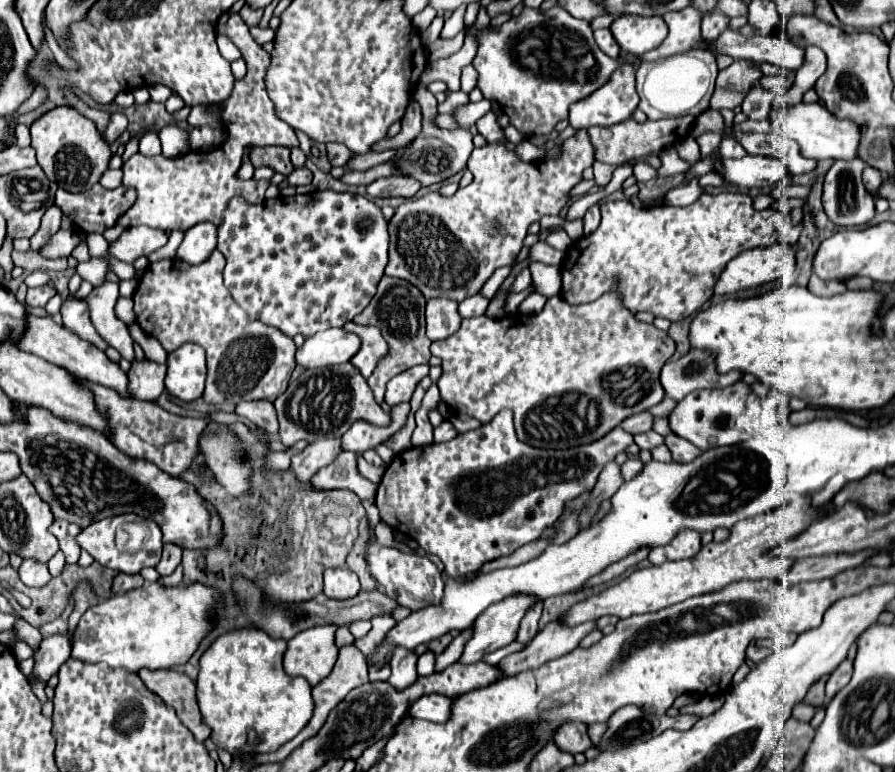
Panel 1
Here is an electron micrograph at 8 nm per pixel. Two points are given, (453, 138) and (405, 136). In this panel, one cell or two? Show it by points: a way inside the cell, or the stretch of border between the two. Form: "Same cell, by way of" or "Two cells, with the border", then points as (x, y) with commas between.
Two cells, with the border (395, 150), (410, 145), (421, 131), (421, 108), (419, 108), (419, 103), (415, 100), (414, 93)

